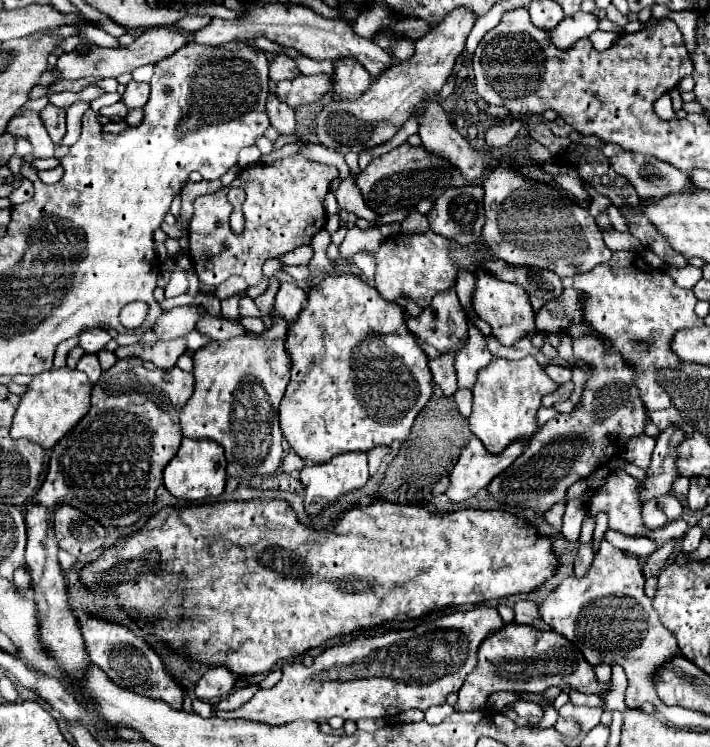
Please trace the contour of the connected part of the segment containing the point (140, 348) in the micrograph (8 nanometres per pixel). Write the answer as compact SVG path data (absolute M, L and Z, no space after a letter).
M173 340L173 342L139 342L135 346L121 346L117 348L119 358L129 358L129 356L139 356L143 360L153 362L157 368L173 368L177 364L177 358L185 354L187 350L187 340Z

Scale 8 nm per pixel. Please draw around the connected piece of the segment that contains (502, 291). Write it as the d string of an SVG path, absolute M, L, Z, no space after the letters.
M479 274L477 276L477 290L473 294L473 306L481 320L489 322L493 328L493 336L503 346L513 346L521 338L531 338L535 334L535 312L529 302L529 294L523 292L525 288L509 282L501 282L491 274Z

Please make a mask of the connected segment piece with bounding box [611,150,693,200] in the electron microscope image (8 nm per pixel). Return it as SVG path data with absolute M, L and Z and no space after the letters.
M623 150L611 158L613 170L623 176L639 194L641 200L657 200L657 196L671 196L673 192L693 190L691 176L673 164L657 160L649 154Z

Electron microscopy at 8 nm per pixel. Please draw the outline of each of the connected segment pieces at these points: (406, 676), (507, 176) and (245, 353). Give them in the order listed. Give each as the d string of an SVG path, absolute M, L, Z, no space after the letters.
M479 606L469 612L453 612L433 622L423 622L411 630L391 630L385 632L385 636L371 638L361 636L357 640L327 648L313 660L311 666L303 666L301 662L285 664L283 678L273 688L259 690L248 703L236 710L215 710L215 715L227 719L243 718L267 724L287 724L293 720L329 720L333 716L341 716L345 720L387 718L411 708L427 710L429 706L443 704L447 694L459 692L465 676L477 666L477 650L481 640L485 640L491 632L499 630L501 626L503 620L495 606Z
M503 160L497 166L497 170L489 174L489 178L483 182L483 188L485 188L487 218L485 218L485 228L481 230L481 236L483 236L485 250L491 258L503 260L505 264L511 264L511 266L551 268L551 272L555 272L559 278L589 272L597 264L611 260L611 250L605 246L593 216L585 208L565 198L563 192L557 188L551 188L543 182L533 182L515 174L511 170L509 160Z
M249 334L235 336L225 342L209 342L193 356L195 392L181 408L181 428L185 438L193 440L213 440L225 448L227 476L231 478L251 478L251 476L271 476L279 472L283 462L281 448L281 426L279 426L279 402L289 384L291 360L285 344L281 340L259 340Z

